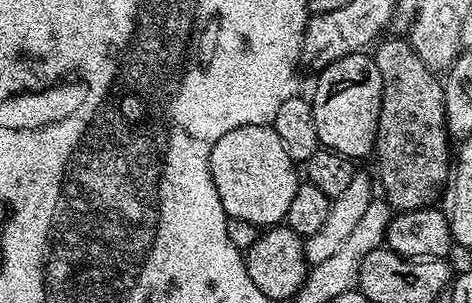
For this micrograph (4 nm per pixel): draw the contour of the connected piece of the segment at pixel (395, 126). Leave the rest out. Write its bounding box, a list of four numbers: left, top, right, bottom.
[374,37,450,212]

